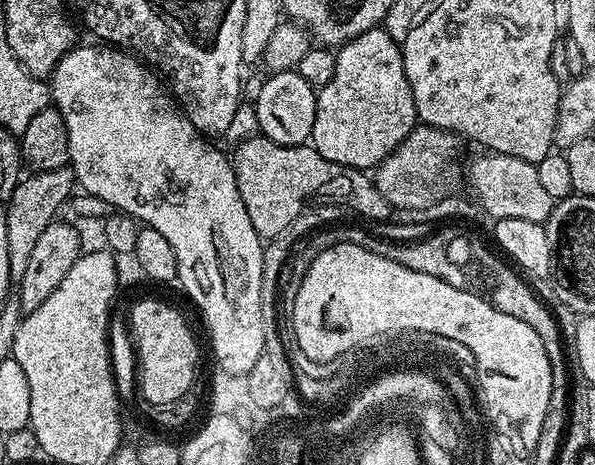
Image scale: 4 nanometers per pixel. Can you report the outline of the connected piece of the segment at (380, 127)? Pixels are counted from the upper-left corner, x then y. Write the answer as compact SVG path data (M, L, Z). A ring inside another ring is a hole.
M381 26L368 29L368 33L360 33L360 37L356 37L352 41L348 41L344 44L343 47L337 48L336 69L332 73L332 81L328 81L328 85L317 88L317 93L316 121L312 125L312 133L310 134L312 146L314 150L320 153L320 157L324 157L333 163L338 163L341 167L356 167L359 169L373 169L377 167L378 164L384 162L384 160L405 141L408 137L408 133L413 131L419 122L416 105L412 97L412 89L408 85L408 77L404 73L404 61L402 60L402 49L399 40L393 39Z

